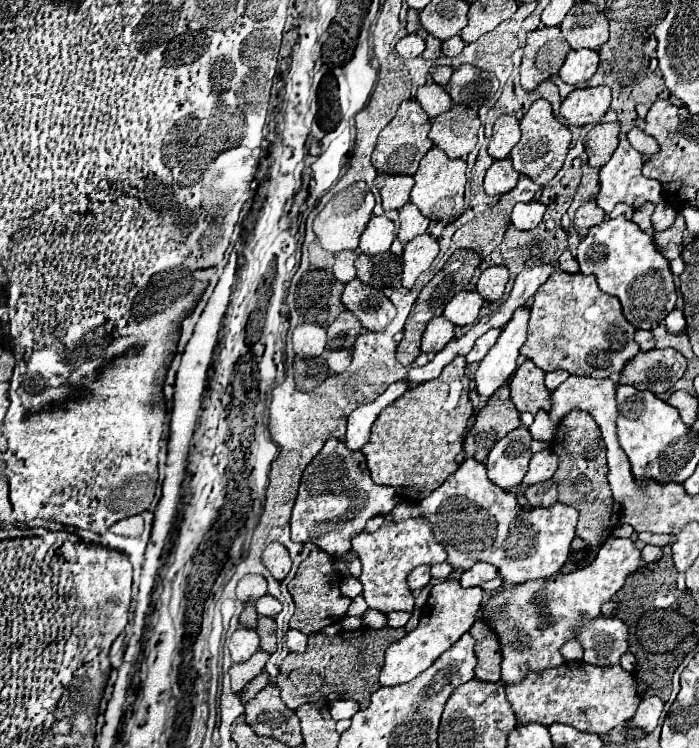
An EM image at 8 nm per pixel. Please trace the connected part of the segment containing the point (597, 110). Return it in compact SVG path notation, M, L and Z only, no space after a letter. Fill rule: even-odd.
M605 85L575 89L561 103L561 117L569 125L597 125L611 105L611 91Z

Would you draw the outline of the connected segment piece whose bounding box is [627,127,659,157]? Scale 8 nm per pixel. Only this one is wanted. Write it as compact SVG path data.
M633 127L633 129L627 133L627 139L629 139L629 143L633 145L633 149L641 151L645 157L651 157L651 155L655 155L655 153L659 151L657 141L655 141L653 137L649 137L647 133L643 133L639 127Z

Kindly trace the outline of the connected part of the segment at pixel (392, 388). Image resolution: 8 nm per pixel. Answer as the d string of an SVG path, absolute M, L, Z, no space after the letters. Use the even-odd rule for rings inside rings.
M401 379L397 383L391 383L387 387L387 391L383 395L379 395L373 403L365 403L365 405L357 407L349 415L349 421L347 421L347 435L345 435L347 447L353 449L353 451L359 451L369 441L371 425L379 417L379 413L385 407L389 407L395 399L399 399L407 389L409 389L409 381L407 379Z

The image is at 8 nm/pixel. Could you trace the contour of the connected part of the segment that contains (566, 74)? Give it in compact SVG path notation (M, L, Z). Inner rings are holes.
M593 49L569 51L563 67L559 69L559 77L565 83L577 85L577 83L583 83L583 81L591 79L597 71L597 65L599 65L597 51L593 51Z

